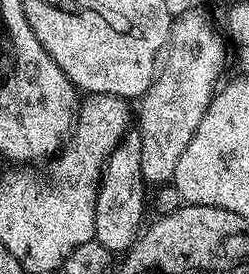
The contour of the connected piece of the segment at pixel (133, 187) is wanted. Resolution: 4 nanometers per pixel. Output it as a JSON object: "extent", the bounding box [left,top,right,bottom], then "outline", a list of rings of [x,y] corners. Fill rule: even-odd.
{"extent":[94,131,148,255],"outline":[[[137,131],[127,132],[106,160],[106,167],[102,170],[102,179],[98,182],[98,198],[96,199],[96,223],[94,224],[94,240],[99,241],[112,255],[125,254],[137,240],[143,228],[142,216],[148,213],[148,199],[146,203],[147,182],[143,180],[140,169],[141,135]]]}

